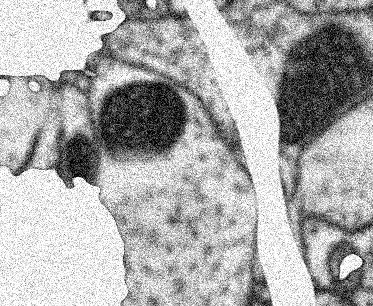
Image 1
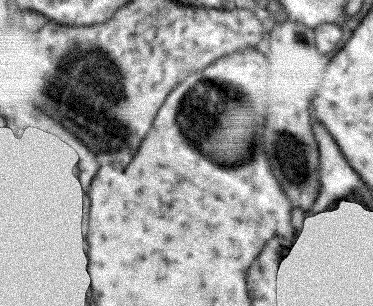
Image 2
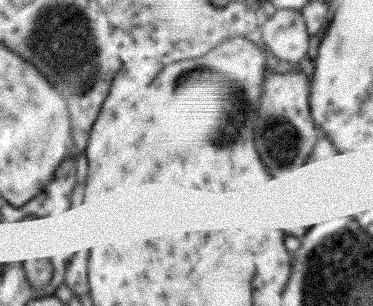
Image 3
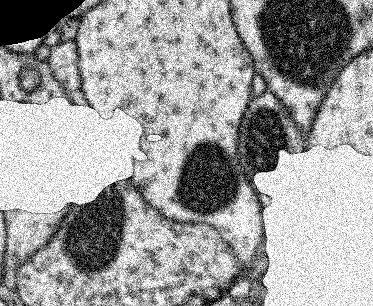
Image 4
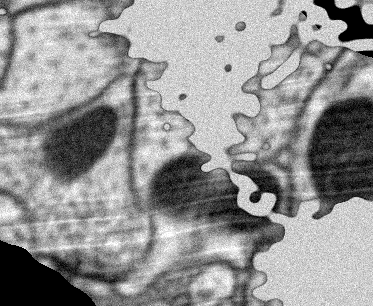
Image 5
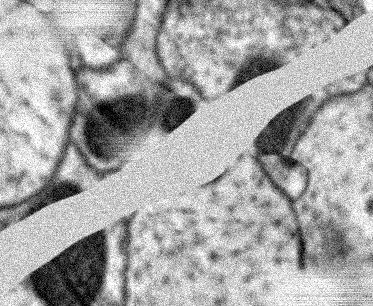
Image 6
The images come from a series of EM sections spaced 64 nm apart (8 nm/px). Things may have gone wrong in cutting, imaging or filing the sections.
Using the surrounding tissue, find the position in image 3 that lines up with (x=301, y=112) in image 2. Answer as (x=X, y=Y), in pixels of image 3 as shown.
(x=304, y=108)

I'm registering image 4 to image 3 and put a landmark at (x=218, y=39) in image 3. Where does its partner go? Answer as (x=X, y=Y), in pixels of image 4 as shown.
(x=234, y=247)

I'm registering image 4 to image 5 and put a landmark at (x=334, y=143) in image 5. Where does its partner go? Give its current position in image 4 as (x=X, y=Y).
(x=287, y=38)

